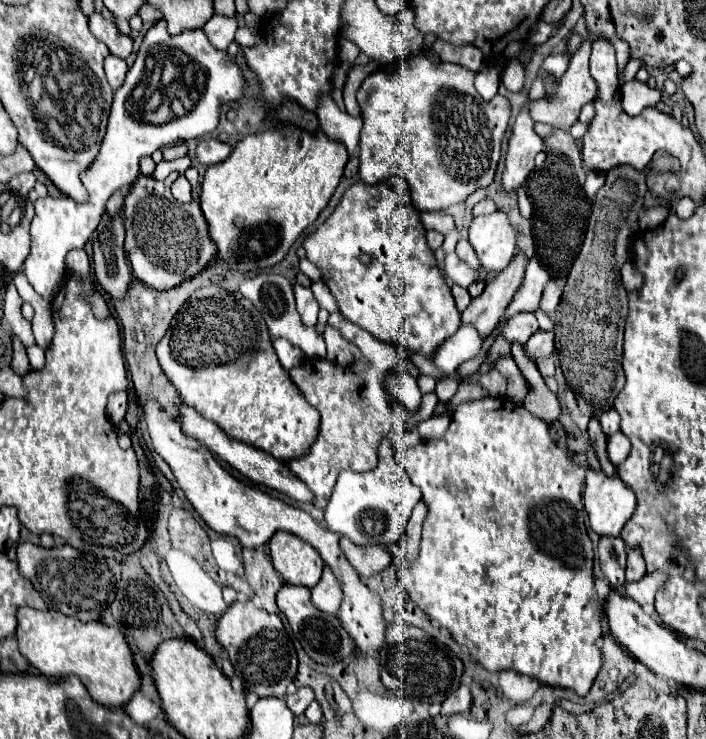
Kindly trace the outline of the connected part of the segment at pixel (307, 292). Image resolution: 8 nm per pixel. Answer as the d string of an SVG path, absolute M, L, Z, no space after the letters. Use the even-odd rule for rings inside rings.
M295 284L295 300L297 300L297 310L301 314L301 320L305 326L317 326L317 314L319 314L319 304L311 292L311 288L303 288Z

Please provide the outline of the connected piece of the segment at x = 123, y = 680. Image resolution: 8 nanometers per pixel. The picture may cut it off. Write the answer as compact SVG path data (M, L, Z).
M17 610L19 652L45 676L77 676L91 698L107 708L123 708L139 688L139 676L133 668L131 650L117 628L101 622L79 622L59 610Z

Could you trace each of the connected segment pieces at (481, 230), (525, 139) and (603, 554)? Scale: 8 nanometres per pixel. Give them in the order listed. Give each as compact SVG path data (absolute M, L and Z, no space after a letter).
M503 212L473 218L469 242L477 252L483 270L499 274L515 256L515 232Z
M523 106L515 120L513 134L507 144L505 172L503 172L503 188L507 192L513 192L529 178L529 174L535 168L535 156L543 150L545 150L545 144L535 134L533 120L527 112L527 106Z
M607 536L599 540L599 566L615 590L621 590L625 584L625 562L627 548L621 538Z

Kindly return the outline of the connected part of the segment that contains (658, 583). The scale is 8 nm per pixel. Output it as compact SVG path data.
M661 570L661 572L647 574L639 582L625 584L625 596L631 598L631 600L635 600L645 610L645 614L653 616L655 614L655 596L667 584L667 576L669 574Z

